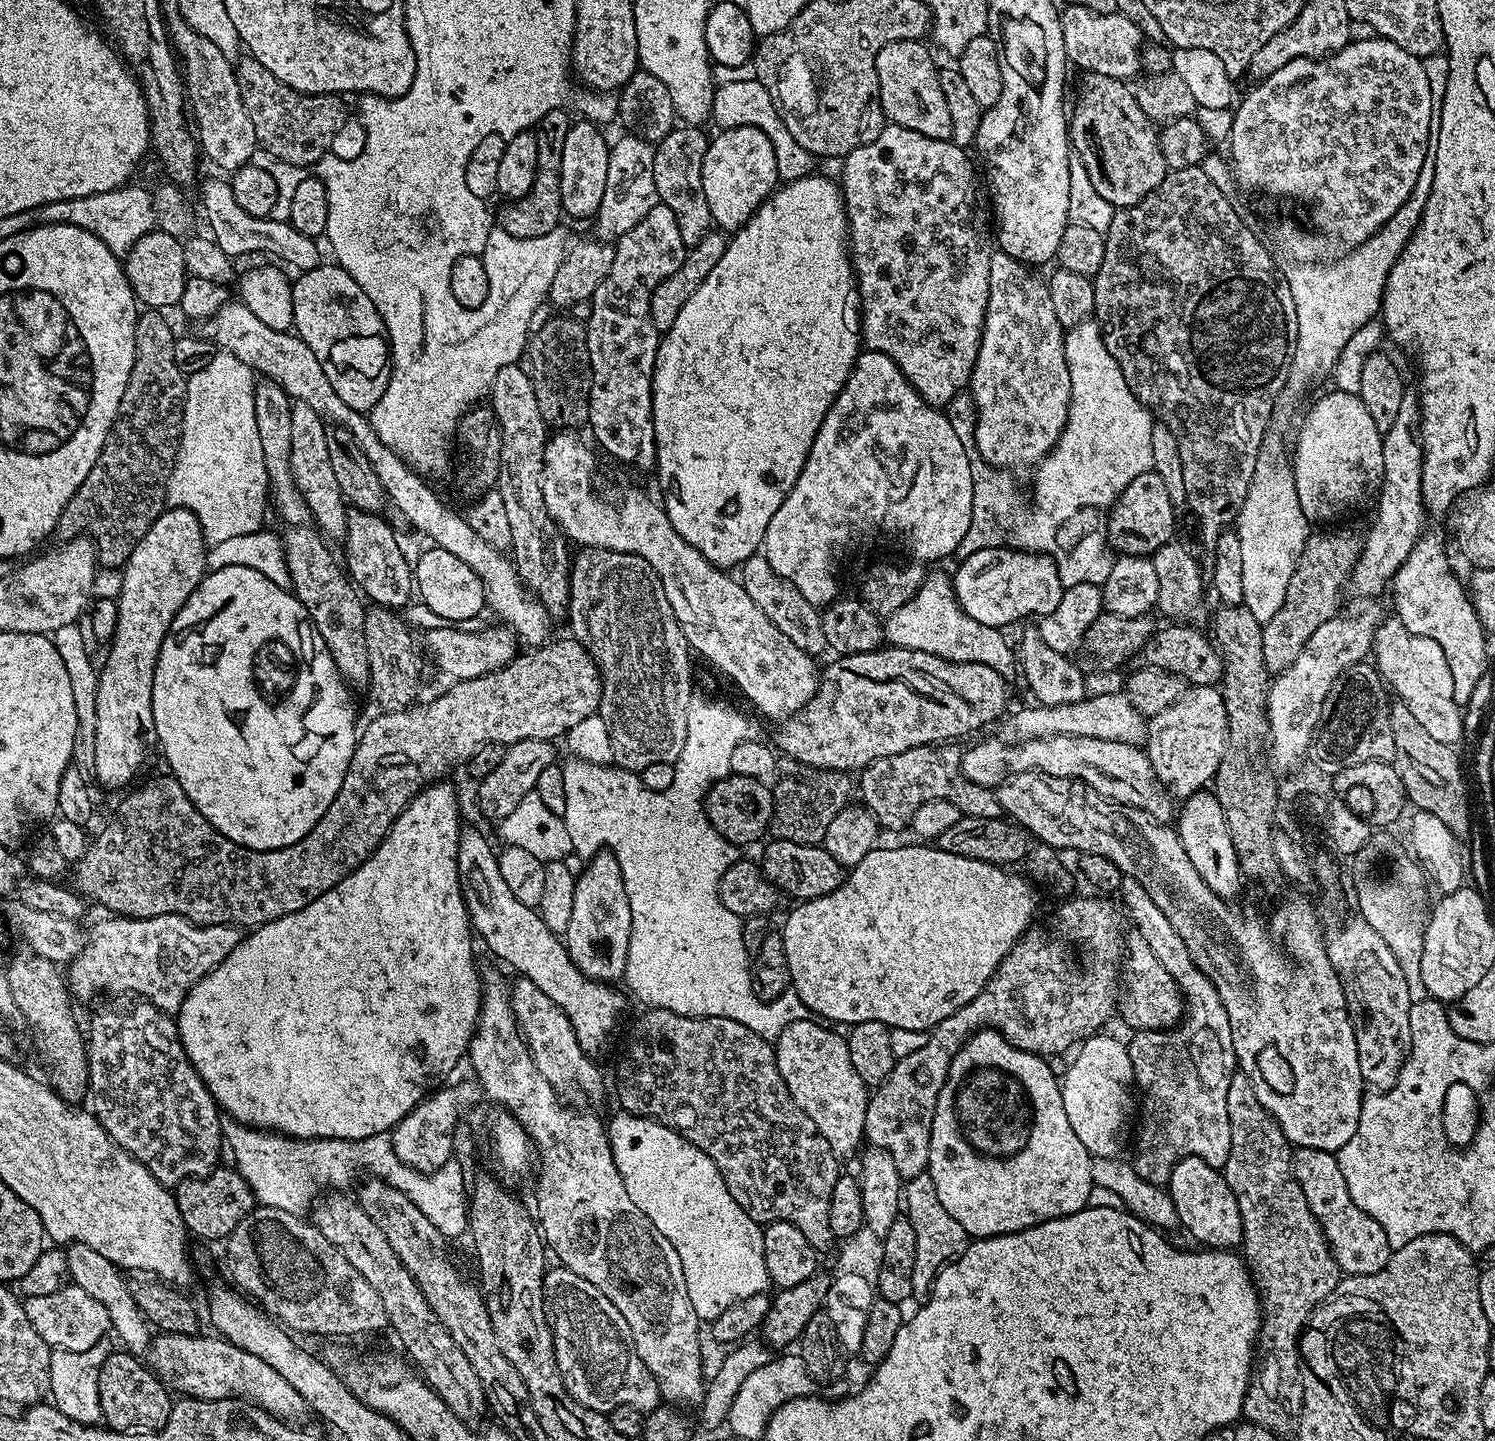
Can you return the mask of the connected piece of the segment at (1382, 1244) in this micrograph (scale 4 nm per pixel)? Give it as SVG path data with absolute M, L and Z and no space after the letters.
M1296 1148L1292 1154L1292 1169L1298 1186L1302 1186L1302 1194L1306 1194L1306 1202L1310 1202L1314 1218L1324 1231L1328 1248L1334 1254L1341 1273L1349 1276L1378 1274L1378 1270L1382 1270L1392 1257L1394 1249L1386 1238L1386 1230L1382 1230L1382 1226L1378 1226L1378 1222L1363 1212L1354 1198L1350 1198L1346 1178L1342 1178L1335 1155L1326 1150Z

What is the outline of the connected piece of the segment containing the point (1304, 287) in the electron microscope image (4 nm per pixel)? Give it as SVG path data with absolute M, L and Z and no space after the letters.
M1430 150L1422 162L1418 182L1414 182L1414 190L1410 190L1406 202L1402 202L1402 206L1398 206L1390 219L1370 238L1366 238L1362 246L1350 250L1350 254L1341 260L1323 264L1292 262L1288 269L1283 269L1282 275L1290 286L1294 310L1298 314L1298 338L1288 380L1280 391L1281 399L1287 398L1294 402L1303 396L1303 388L1312 378L1327 377L1338 362L1338 354L1342 354L1342 346L1346 346L1346 342L1350 342L1358 330L1369 327L1373 323L1372 319L1377 319L1380 304L1384 301L1386 278L1402 254L1406 242L1420 225L1426 198L1430 198L1430 190L1434 186L1435 161L1436 153Z

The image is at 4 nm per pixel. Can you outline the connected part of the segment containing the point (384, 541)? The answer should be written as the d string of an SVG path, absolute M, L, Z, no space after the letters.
M349 511L348 529L342 541L344 556L348 559L346 572L357 589L369 601L372 599L373 605L400 610L411 596L413 599L414 568L410 560L404 557L395 530L383 520L384 518L375 512Z

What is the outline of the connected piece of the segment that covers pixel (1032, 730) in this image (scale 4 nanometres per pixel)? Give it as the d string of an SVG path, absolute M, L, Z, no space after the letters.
M1123 691L1104 692L1101 696L1089 695L1074 704L1066 706L1031 706L1021 712L1013 711L1013 737L1021 741L1032 737L1049 737L1054 735L1085 735L1086 738L1110 739L1113 742L1124 742L1143 745L1146 740L1146 717L1131 704L1130 698Z

